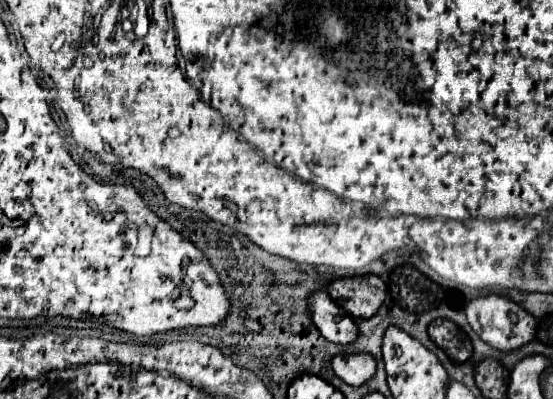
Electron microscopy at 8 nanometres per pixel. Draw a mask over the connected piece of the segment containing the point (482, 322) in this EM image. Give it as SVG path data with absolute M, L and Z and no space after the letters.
M486 295L486 297L476 297L470 299L464 307L466 317L470 327L492 347L502 349L502 351L510 351L510 349L518 349L524 343L528 343L528 339L534 337L534 317L522 309L518 303L514 303L508 297L502 295Z

